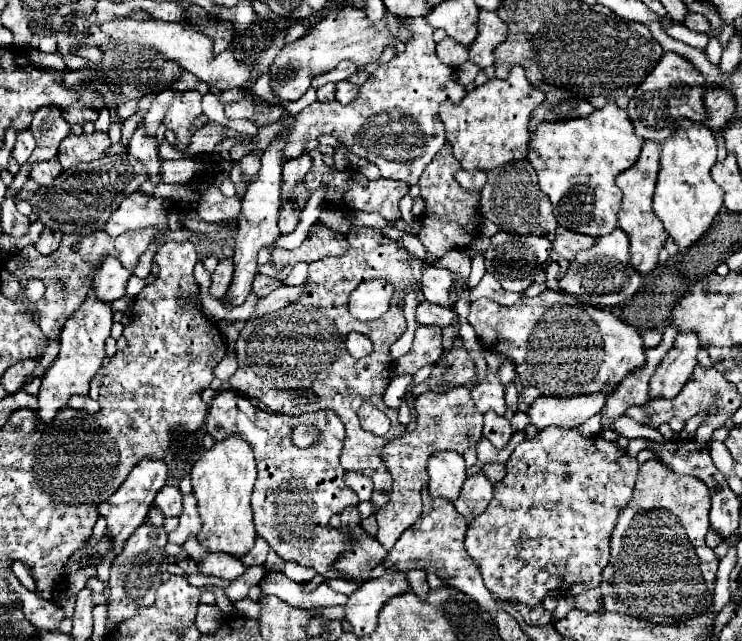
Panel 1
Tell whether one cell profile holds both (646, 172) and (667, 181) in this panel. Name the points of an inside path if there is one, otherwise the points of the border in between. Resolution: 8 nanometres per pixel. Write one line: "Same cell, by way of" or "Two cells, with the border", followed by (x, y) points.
Two cells, with the border (661, 144), (660, 172), (656, 181), (656, 190), (654, 191), (653, 210), (669, 236)

